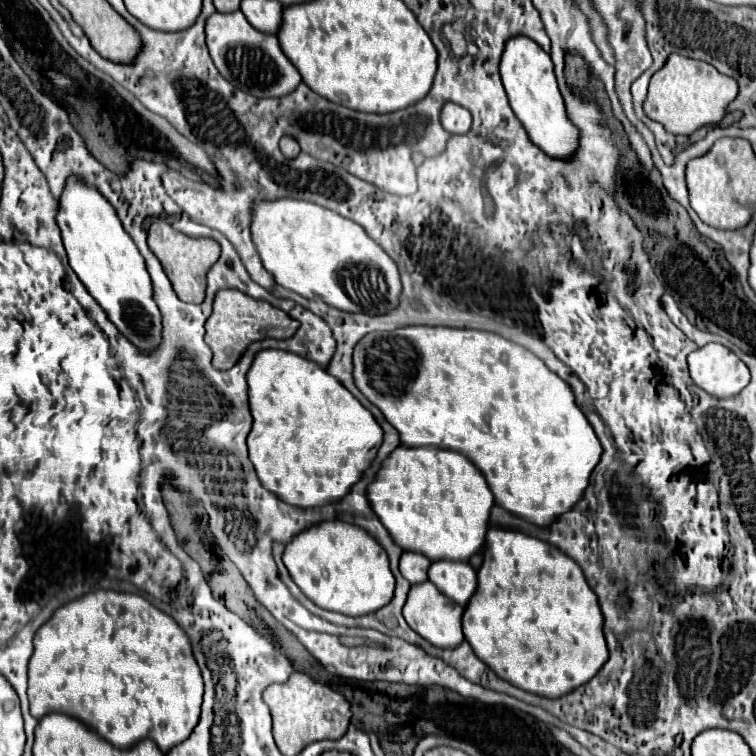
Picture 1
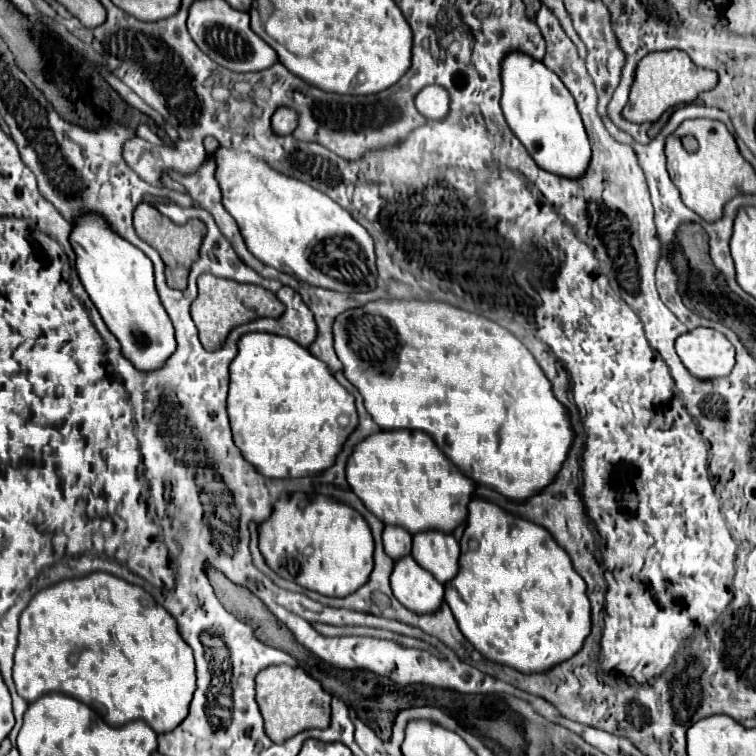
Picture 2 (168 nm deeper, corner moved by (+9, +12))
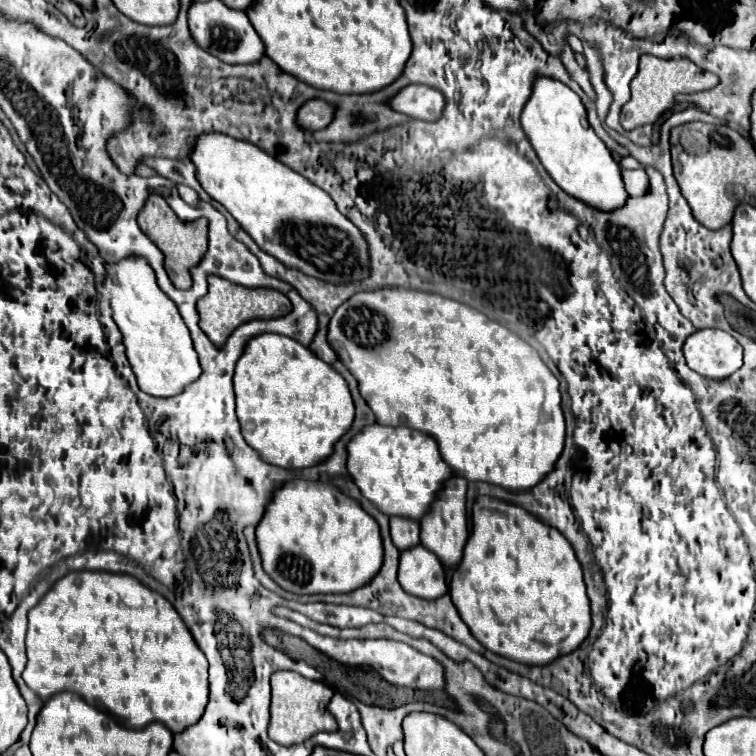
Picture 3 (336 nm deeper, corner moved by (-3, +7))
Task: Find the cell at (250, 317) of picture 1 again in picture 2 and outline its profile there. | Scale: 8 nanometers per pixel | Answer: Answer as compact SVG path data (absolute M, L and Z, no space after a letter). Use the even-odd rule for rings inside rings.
M202 274L198 278L198 298L192 302L192 320L200 332L200 342L208 352L222 348L226 336L232 328L246 324L256 318L280 318L284 314L284 304L270 290L254 284L240 284L212 274Z

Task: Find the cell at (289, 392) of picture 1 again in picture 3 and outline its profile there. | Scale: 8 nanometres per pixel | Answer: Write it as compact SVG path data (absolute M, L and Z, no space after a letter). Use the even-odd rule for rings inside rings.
M260 333L252 337L234 371L234 393L236 393L236 415L242 425L246 443L260 453L260 457L280 467L310 467L324 461L334 443L348 431L354 421L354 403L346 381L328 363L320 361L308 347L288 339L286 335Z

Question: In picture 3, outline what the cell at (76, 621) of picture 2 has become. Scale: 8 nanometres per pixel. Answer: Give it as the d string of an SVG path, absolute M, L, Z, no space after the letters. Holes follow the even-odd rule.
M72 571L72 573L64 575L62 579L58 579L54 583L54 587L42 597L42 601L34 609L30 609L30 613L28 613L26 653L28 653L28 663L26 663L26 669L22 673L22 679L26 681L26 685L34 693L38 693L38 697L42 701L50 699L54 693L72 691L72 693L78 693L82 699L86 699L90 705L96 705L98 707L98 701L100 701L102 707L106 707L116 717L124 719L124 723L128 727L132 727L132 729L142 729L148 723L160 721L160 723L168 725L168 729L172 729L172 733L180 733L180 729L186 729L188 725L194 725L198 721L198 717L204 713L204 707L208 703L208 661L204 657L204 653L200 651L200 647L196 645L194 637L190 635L186 623L182 621L182 617L178 615L178 611L172 607L170 601L166 601L160 593L148 589L136 577L126 575L126 573Z

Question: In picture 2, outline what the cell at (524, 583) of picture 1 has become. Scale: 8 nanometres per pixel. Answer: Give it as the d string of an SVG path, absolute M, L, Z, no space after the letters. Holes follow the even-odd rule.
M474 498L468 504L468 524L460 548L460 570L454 580L444 584L446 604L462 634L486 660L510 666L524 674L542 674L582 650L592 626L586 584L572 568L570 556L556 544L546 528L514 518L492 502Z

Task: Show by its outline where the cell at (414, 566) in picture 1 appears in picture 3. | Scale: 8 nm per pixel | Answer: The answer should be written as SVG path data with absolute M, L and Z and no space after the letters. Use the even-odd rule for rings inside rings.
M392 517L390 535L392 535L392 543L400 551L404 551L420 543L420 525L418 521L408 521L406 517Z

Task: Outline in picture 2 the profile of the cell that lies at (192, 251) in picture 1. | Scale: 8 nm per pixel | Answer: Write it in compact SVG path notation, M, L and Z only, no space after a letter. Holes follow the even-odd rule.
M142 202L134 212L134 228L136 228L136 234L144 242L148 242L154 250L158 250L158 254L162 256L162 260L166 264L166 282L168 282L168 286L176 288L176 290L186 290L188 272L190 272L192 262L198 258L198 250L202 246L206 226L200 220L190 220L184 226L178 226L172 220L164 218L154 206Z

